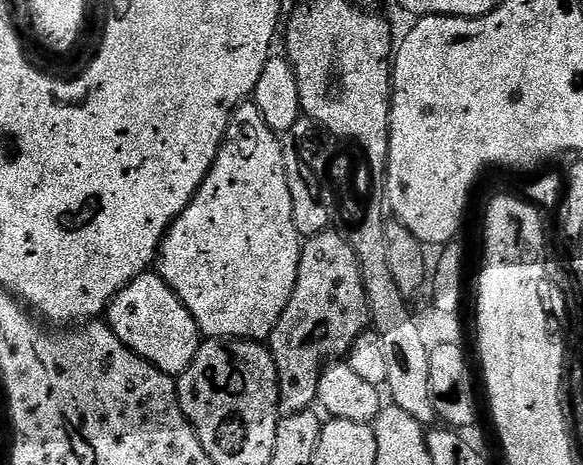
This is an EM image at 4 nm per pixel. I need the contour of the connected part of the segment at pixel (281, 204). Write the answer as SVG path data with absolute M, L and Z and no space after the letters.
M242 103L233 111L233 117L229 120L229 126L225 132L225 139L221 142L217 157L209 173L203 179L203 183L197 189L197 193L189 201L189 206L176 217L173 225L165 233L161 245L157 248L155 260L155 272L179 295L183 307L191 311L195 323L200 327L202 334L209 339L244 339L258 343L268 342L273 334L273 329L279 323L283 311L293 294L295 279L299 271L299 259L301 258L301 246L303 238L301 232L295 227L293 218L293 200L291 199L291 187L287 187L287 175L283 163L283 151L281 150L281 137L274 133L271 127L263 119L259 107L252 103Z

